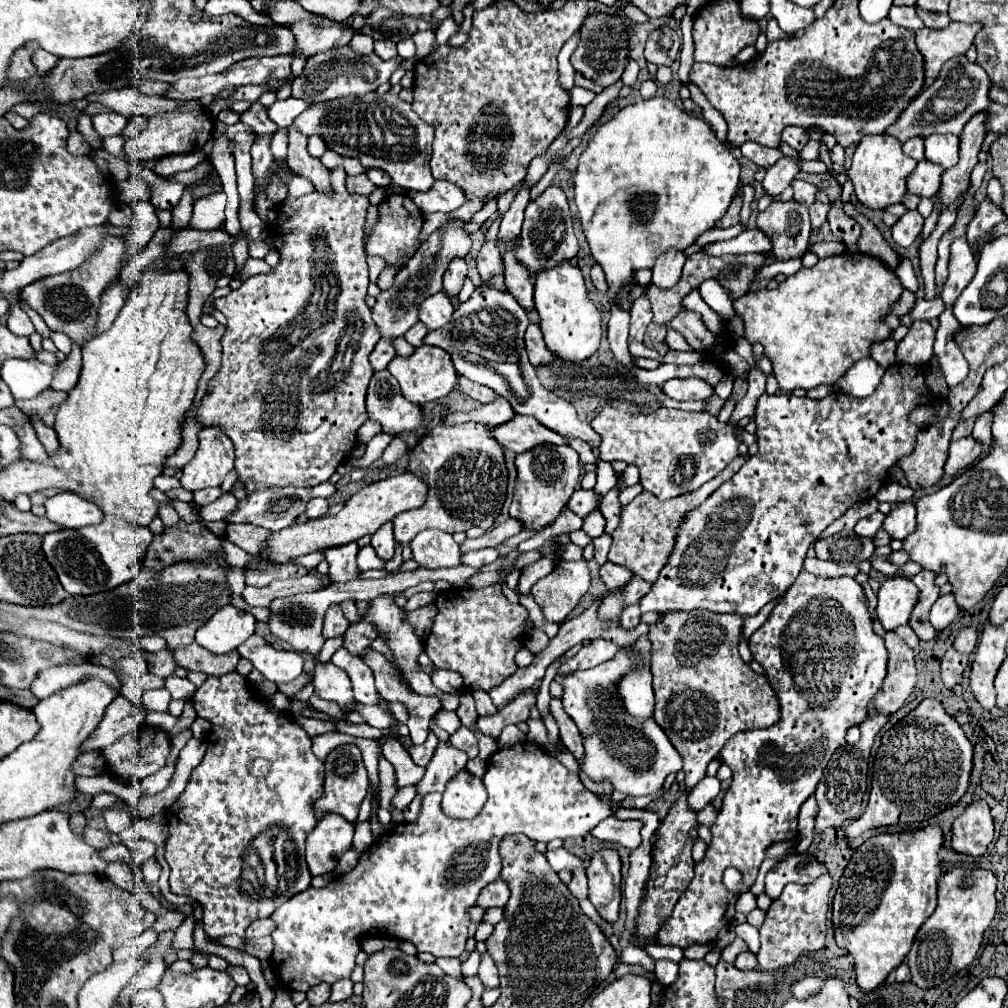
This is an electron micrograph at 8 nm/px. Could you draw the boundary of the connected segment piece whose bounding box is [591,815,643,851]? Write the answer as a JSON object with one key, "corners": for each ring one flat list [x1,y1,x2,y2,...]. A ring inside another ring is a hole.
{"corners":[[615,815,607,817,605,821,601,821,591,835,595,835,601,841,613,841,613,843,621,843,623,847,627,847,629,851,633,851,639,843,641,843,641,831,643,821,633,819,633,821,621,821]]}

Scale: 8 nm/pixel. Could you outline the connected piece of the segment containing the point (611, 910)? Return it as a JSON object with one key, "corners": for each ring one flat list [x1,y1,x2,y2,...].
{"corners":[[601,849,593,853,589,867,589,901,595,905,597,913,615,923,619,917,621,903,621,857,615,849]]}

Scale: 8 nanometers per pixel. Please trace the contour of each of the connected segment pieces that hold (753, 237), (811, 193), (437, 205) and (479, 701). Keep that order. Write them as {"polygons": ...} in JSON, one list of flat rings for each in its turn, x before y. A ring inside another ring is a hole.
{"polygons":[[[745,229,733,239,727,241,717,241,711,245,705,245,701,251,723,257,723,255,747,255,747,253,767,253,771,249,771,241,757,229]],[[793,179,791,181,791,187,793,187,793,199,803,203,803,205,811,205,813,199,815,199,815,193,817,193,817,187,807,183,807,181,801,181,801,179]],[[435,181,433,189,425,193,409,191,409,197,423,213,435,213,435,211,455,211,459,209,467,199,465,193,447,181]],[[483,690,473,691,473,697,476,703,476,710,479,716,492,715,498,711,497,707,493,705,489,696,481,696]]]}

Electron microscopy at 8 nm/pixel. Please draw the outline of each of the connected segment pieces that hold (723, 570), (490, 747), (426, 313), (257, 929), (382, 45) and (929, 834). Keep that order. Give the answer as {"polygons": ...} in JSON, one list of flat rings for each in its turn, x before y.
{"polygons":[[[895,363,887,369,883,383,879,385,879,389,865,399,857,399,857,397,849,397,841,391,833,391,831,395,827,395,821,401,809,399,809,397,795,397,791,393,783,393,783,395,767,395,763,393,755,405,755,421,759,425,759,453,749,457,749,461,729,479,725,481,705,503,701,503,697,509,685,513,685,521,681,521,681,529,677,531,677,539,675,539,675,547,667,559,667,565,661,569,657,581,651,585,651,591,639,601,639,607,643,613,653,611,659,615,665,613,675,613,675,611,693,611,693,609,707,609,713,613,737,613,741,617,745,615,757,615,769,601,781,597,797,579,797,575,803,569,803,561,807,555,807,549,811,547,811,543,815,541,815,537,829,527,837,517,841,517,849,507,853,507,859,501,871,499,875,497,875,493,879,491,879,487,887,481,889,469,903,457,909,455,913,451,913,443,915,443,915,435,921,431,917,425,911,425,907,421,907,415,911,413,911,409,921,401,921,403,933,403,935,397,931,395,931,391,925,387,925,373,927,369,921,365,901,365]],[[473,723,469,729,471,729,471,731,475,733,475,737,479,739,479,759,487,763,489,757,497,751,497,741,493,741,491,737,485,737,485,735,477,729,477,723]],[[441,291,441,293,435,293,433,297,427,297,421,303,419,319,427,325,427,329,445,327,453,319,453,305,449,301,449,295]],[[257,919,253,921,253,925,249,925,245,937,247,939,257,939,257,937,265,937,265,935,271,935,275,929,275,923,271,919]],[[375,41,375,53,381,59,391,59,397,55,397,47,393,41]],[[927,825,909,831,887,831,867,839,847,863,839,889,833,899,833,929,837,945,843,947,855,961,857,985,863,991,873,991,887,975,905,959,915,939,915,933,937,905,937,881,941,877,939,849,943,845,943,829,939,825]]]}

